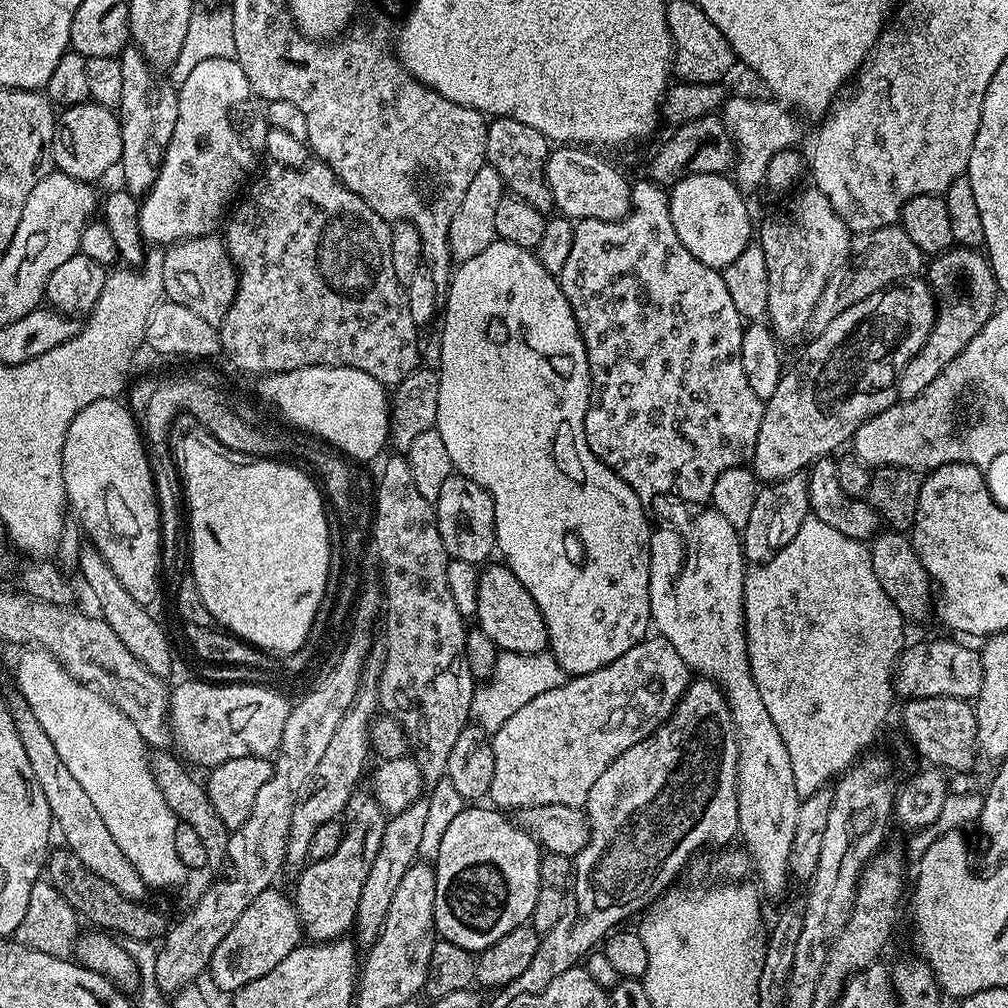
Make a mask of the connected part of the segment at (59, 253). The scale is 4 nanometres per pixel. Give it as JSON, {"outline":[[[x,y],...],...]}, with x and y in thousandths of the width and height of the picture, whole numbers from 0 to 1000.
{"outline":[[[52,169],[45,176],[43,174],[30,190],[21,219],[18,220],[17,231],[7,248],[16,250],[16,258],[24,262],[24,266],[16,266],[16,294],[20,294],[20,282],[32,282],[28,290],[36,290],[36,294],[32,294],[32,307],[41,303],[46,280],[54,268],[62,264],[66,256],[78,251],[80,230],[97,208],[97,196],[95,200],[92,187],[86,180]]]}

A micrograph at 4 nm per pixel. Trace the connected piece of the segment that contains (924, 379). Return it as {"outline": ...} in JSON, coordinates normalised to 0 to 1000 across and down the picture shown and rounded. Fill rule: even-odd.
{"outline":[[[945,244],[940,249],[934,250],[924,261],[925,263],[922,264],[921,271],[919,271],[919,277],[924,282],[925,289],[932,299],[929,318],[915,347],[911,347],[911,351],[907,351],[907,355],[903,355],[903,359],[899,359],[899,363],[889,376],[887,389],[893,397],[911,395],[911,391],[915,391],[915,387],[919,387],[919,383],[923,383],[923,379],[927,379],[927,375],[931,375],[931,371],[935,371],[935,367],[938,363],[942,363],[942,359],[946,359],[946,355],[950,355],[950,351],[954,351],[956,344],[972,330],[974,323],[978,323],[978,319],[990,305],[988,277],[984,271],[984,265],[980,262],[979,253],[975,249]]]}

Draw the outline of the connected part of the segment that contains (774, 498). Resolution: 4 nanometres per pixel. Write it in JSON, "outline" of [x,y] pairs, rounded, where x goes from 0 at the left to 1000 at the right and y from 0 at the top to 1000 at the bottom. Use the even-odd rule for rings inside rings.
{"outline":[[[789,468],[778,476],[759,479],[748,494],[744,518],[740,518],[736,525],[739,557],[746,562],[759,560],[773,544],[784,538],[784,534],[788,534],[788,530],[792,530],[792,522],[796,522],[803,510],[802,474],[798,468]]]}

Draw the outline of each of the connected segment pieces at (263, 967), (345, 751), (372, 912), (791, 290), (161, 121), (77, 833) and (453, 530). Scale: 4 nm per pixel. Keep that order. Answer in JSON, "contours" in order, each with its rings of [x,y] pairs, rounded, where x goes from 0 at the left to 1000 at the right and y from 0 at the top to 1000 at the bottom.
{"contours":[[[[273,880],[266,881],[244,903],[240,903],[240,911],[228,919],[228,927],[216,935],[210,943],[210,952],[205,963],[210,964],[210,972],[225,986],[233,986],[237,980],[260,970],[260,966],[268,966],[288,942],[298,939],[300,936],[300,922],[298,909],[294,905],[293,896],[286,893],[280,886],[274,885]]],[[[373,647],[368,648],[363,655],[352,695],[340,709],[330,731],[327,732],[326,739],[323,740],[322,747],[319,748],[318,755],[315,756],[314,763],[297,788],[294,798],[302,798],[302,794],[306,794],[306,786],[313,782],[313,813],[317,813],[318,817],[334,813],[340,807],[346,792],[355,780],[353,778],[359,768],[365,746],[367,747],[367,709],[372,705],[374,707],[376,703],[376,673],[379,659],[380,652]]],[[[424,793],[412,794],[403,804],[392,807],[382,816],[381,826],[377,828],[375,847],[371,847],[371,855],[367,859],[367,867],[363,867],[363,879],[359,879],[359,889],[355,891],[355,901],[351,916],[351,933],[358,941],[364,942],[375,931],[383,915],[383,903],[387,903],[387,894],[391,892],[391,883],[395,883],[395,875],[399,867],[414,856],[417,849],[416,840],[419,832],[419,821],[423,816]]],[[[808,185],[799,190],[783,193],[775,206],[770,206],[752,226],[752,243],[759,250],[763,269],[761,320],[775,338],[794,333],[805,322],[808,304],[822,285],[829,261],[841,250],[843,228],[837,217],[823,204],[819,192]]],[[[134,46],[124,47],[117,59],[121,65],[121,97],[117,104],[121,153],[117,171],[123,174],[122,186],[139,196],[151,188],[163,162],[167,139],[173,133],[174,121],[177,120],[177,87],[170,78],[163,76],[162,79],[159,76],[162,74]]],[[[12,681],[6,688],[8,703],[14,712],[14,720],[18,724],[18,732],[22,732],[22,744],[26,744],[26,752],[30,752],[30,760],[34,760],[34,772],[38,772],[38,780],[46,788],[46,796],[50,796],[50,804],[55,820],[63,828],[63,836],[76,849],[81,856],[95,868],[96,871],[105,871],[113,883],[126,891],[129,895],[139,895],[146,885],[149,885],[148,878],[137,867],[133,855],[121,847],[117,835],[113,835],[113,827],[105,823],[105,815],[101,815],[101,808],[97,808],[97,800],[89,796],[85,784],[77,780],[73,768],[65,761],[65,756],[58,752],[58,744],[54,744],[54,736],[38,720],[38,712],[34,712],[34,704],[22,692],[19,682]]],[[[449,470],[438,478],[438,486],[435,486],[431,503],[435,530],[449,557],[476,562],[485,555],[483,552],[487,548],[493,547],[490,498],[483,486],[474,482],[474,478],[464,472]]]]}

